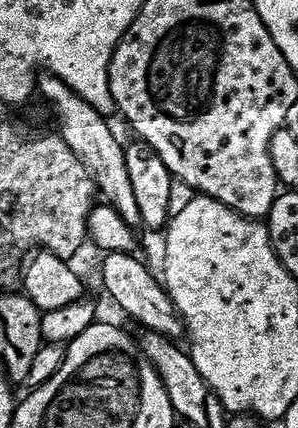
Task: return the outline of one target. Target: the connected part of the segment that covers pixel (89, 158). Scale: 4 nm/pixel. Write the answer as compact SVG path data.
M43 73L37 79L37 91L43 94L45 102L51 106L55 119L59 122L57 133L73 149L73 153L85 165L85 169L95 182L98 194L103 195L106 202L125 220L132 225L141 224L141 213L137 213L137 200L133 193L133 185L129 181L129 169L125 165L125 147L117 136L111 132L108 120L89 101L77 97L61 77L50 73Z

